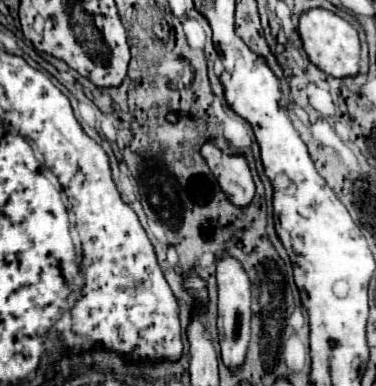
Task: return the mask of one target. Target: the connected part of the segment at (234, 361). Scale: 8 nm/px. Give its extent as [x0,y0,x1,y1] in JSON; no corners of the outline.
[217,255,251,367]

